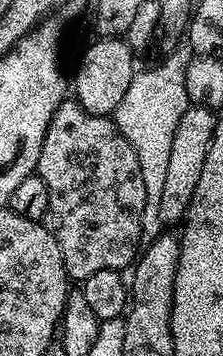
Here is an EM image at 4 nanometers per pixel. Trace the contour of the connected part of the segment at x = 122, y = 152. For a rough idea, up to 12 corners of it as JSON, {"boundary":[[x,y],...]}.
{"boundary":[[56,108],[37,171],[71,279],[133,267],[144,176],[113,117]]}

